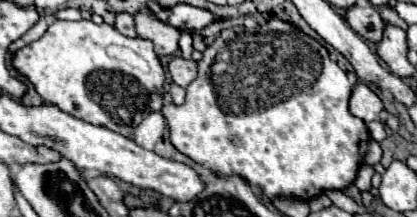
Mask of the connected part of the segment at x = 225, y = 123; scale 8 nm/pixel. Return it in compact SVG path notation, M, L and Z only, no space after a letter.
M274 17L266 21L264 31L250 31L242 25L224 29L198 61L198 77L186 87L184 105L164 105L162 115L168 121L172 145L206 169L218 175L242 175L250 185L260 185L266 197L284 195L308 201L326 189L352 185L366 155L368 129L348 111L352 87L346 71L330 59L322 43Z

